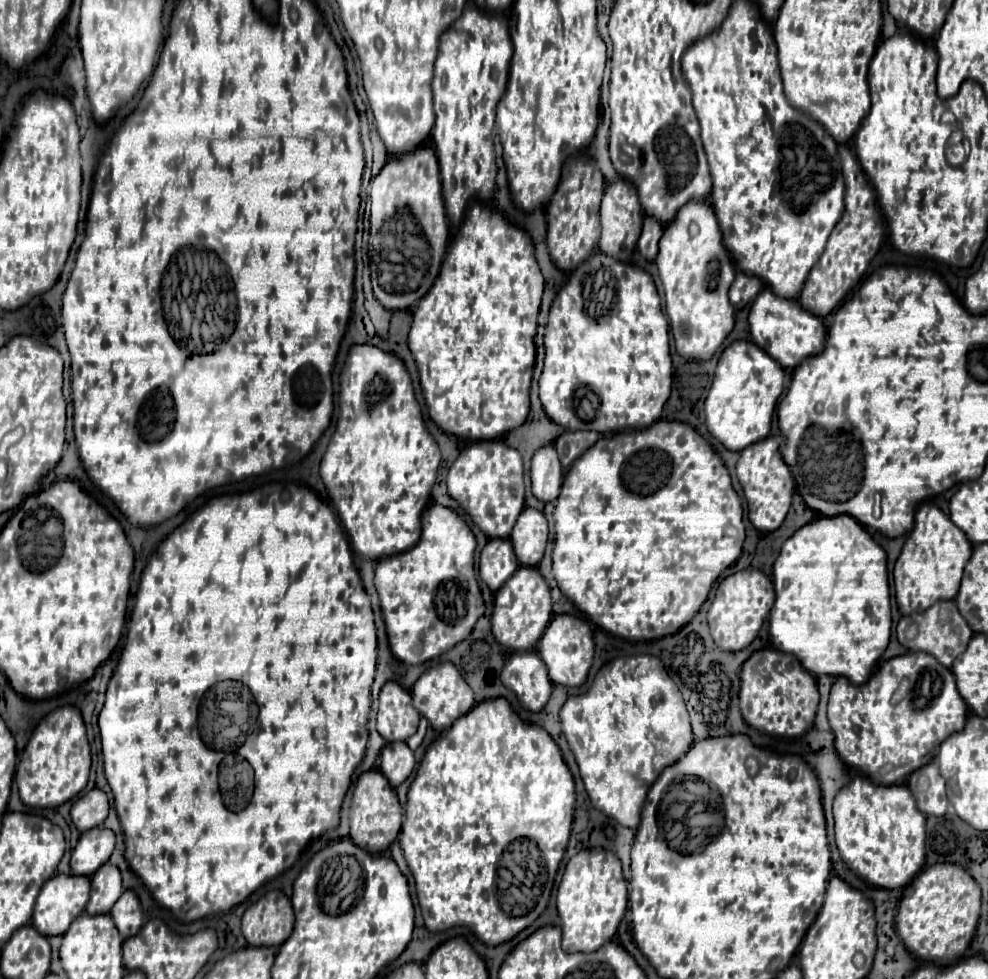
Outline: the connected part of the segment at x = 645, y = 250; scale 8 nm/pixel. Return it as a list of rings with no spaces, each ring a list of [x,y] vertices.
[[[644,218],[644,230],[642,230],[640,240],[638,240],[638,250],[650,262],[658,254],[658,242],[662,238],[662,232],[664,230],[660,230],[660,226],[656,226],[656,222],[652,222],[652,218]]]

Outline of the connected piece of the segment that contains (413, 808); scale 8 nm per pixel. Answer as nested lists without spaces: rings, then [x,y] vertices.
[[[504,698],[480,702],[476,706],[476,710],[472,710],[472,714],[464,714],[464,718],[460,718],[460,722],[456,722],[456,726],[452,726],[452,730],[448,730],[448,734],[442,734],[426,750],[426,754],[424,754],[420,766],[418,766],[418,774],[416,774],[416,778],[414,778],[410,790],[408,790],[406,822],[404,822],[402,834],[400,834],[400,846],[402,846],[404,858],[408,862],[408,868],[414,876],[414,882],[416,882],[416,896],[418,896],[418,904],[422,908],[426,928],[430,932],[440,932],[440,930],[448,930],[448,928],[454,928],[454,926],[466,926],[486,946],[504,944],[504,942],[512,940],[516,934],[520,934],[524,928],[528,928],[548,906],[552,886],[554,886],[554,876],[556,876],[558,866],[564,858],[568,838],[571,834],[574,800],[576,800],[576,794],[574,794],[572,774],[570,774],[568,766],[564,764],[556,742],[550,738],[550,734],[544,728],[524,724]]]

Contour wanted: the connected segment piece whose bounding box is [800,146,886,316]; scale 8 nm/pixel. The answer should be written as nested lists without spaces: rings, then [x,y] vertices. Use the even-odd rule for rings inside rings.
[[[840,146],[840,156],[844,162],[844,178],[846,178],[846,210],[838,220],[836,228],[830,234],[824,254],[812,268],[804,290],[800,294],[800,306],[814,316],[828,316],[844,296],[860,282],[866,272],[870,260],[876,256],[882,240],[884,240],[884,218],[880,218],[880,210],[876,210],[876,196],[864,178],[852,150],[848,146]],[[882,222],[882,224],[880,224]]]

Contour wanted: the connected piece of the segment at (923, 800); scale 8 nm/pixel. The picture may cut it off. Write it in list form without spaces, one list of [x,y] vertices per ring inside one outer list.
[[[936,762],[916,770],[908,778],[908,788],[918,802],[918,810],[924,816],[944,816],[948,810],[946,798],[946,782],[940,778],[940,770],[936,770]]]

